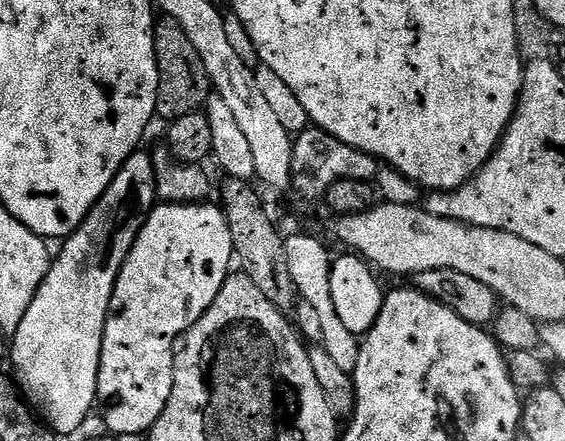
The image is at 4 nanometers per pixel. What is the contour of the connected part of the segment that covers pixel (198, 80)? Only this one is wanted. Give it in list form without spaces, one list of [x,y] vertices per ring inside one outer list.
[[[161,16],[156,19],[153,27],[153,39],[155,60],[159,68],[156,117],[165,118],[164,121],[170,123],[179,116],[198,113],[210,101],[211,83],[207,68],[203,68],[203,60],[199,60],[199,52],[195,52],[187,32],[183,32],[183,28],[175,19]]]

